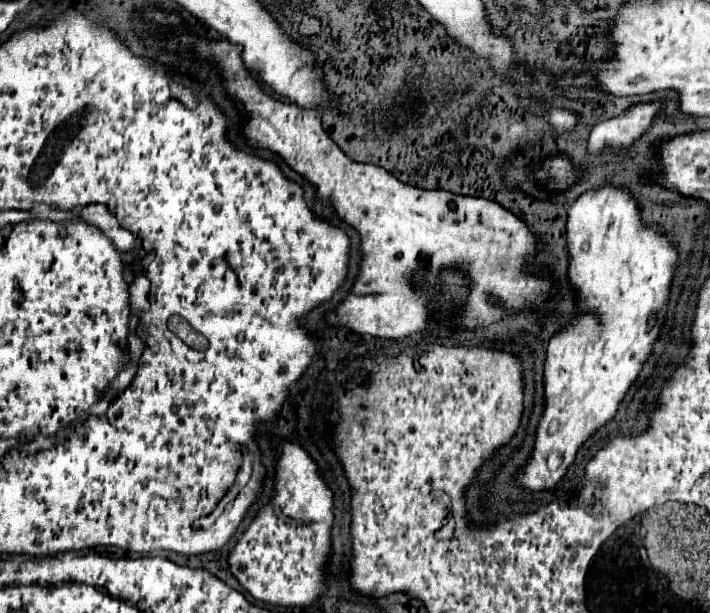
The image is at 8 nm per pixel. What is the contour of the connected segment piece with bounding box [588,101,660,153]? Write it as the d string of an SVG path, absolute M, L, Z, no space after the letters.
M658 101L656 103L640 103L632 109L628 109L626 113L622 113L620 117L598 123L590 133L588 151L600 153L604 147L610 147L610 145L614 145L614 147L632 145L644 133L644 129L650 127L658 109L660 109Z

